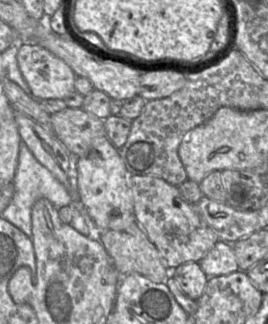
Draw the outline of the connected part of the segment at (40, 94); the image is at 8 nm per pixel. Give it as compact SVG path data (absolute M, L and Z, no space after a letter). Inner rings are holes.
M19 42L17 62L36 100L65 100L76 92L76 75L60 58L37 43Z

